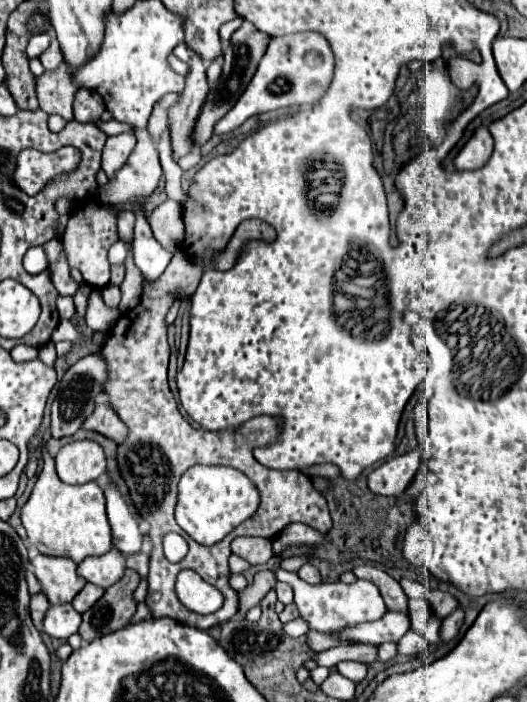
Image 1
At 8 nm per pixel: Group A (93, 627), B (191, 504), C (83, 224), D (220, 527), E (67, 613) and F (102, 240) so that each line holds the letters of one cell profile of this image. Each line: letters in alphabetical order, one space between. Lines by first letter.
A
B D
C F
E

